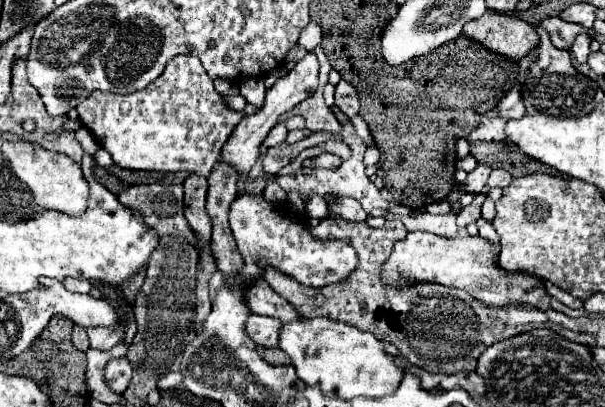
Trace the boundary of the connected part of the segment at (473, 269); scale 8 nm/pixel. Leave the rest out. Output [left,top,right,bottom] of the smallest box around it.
[381,232,551,310]

